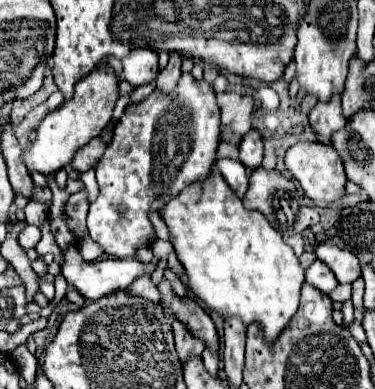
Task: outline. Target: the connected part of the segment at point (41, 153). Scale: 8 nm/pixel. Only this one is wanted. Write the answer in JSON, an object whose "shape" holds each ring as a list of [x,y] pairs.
{"shape":[[[101,65],[91,71],[85,79],[75,85],[73,99],[65,101],[63,107],[49,113],[39,129],[31,137],[31,147],[23,149],[23,161],[29,171],[39,171],[43,175],[55,173],[61,167],[67,167],[77,149],[87,145],[93,137],[99,137],[105,125],[111,121],[113,107],[119,99],[119,79],[109,65]]]}

